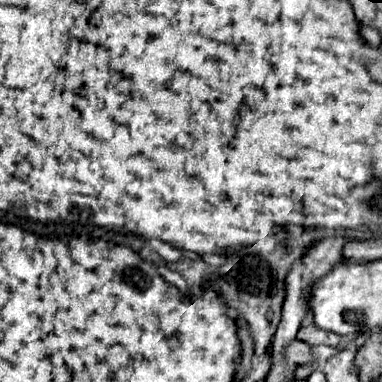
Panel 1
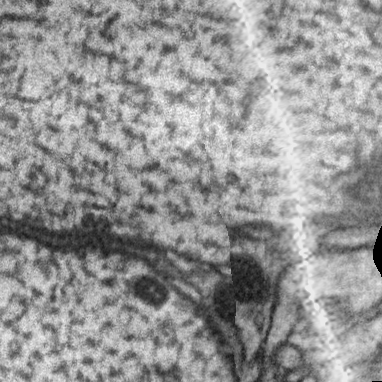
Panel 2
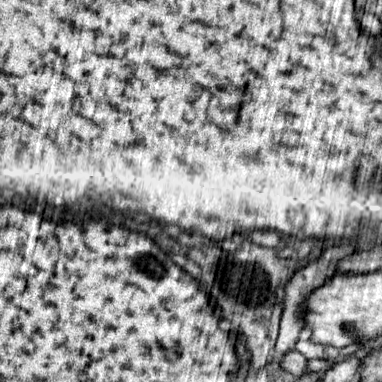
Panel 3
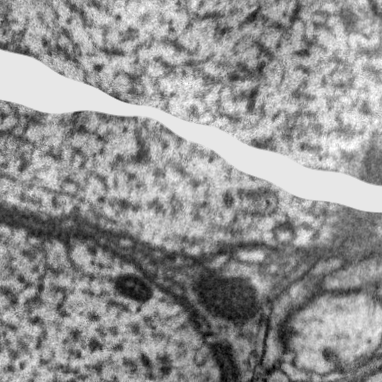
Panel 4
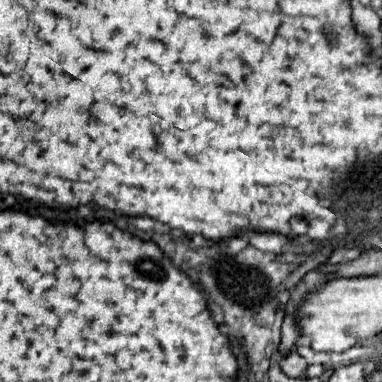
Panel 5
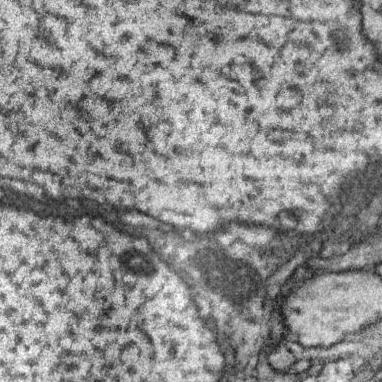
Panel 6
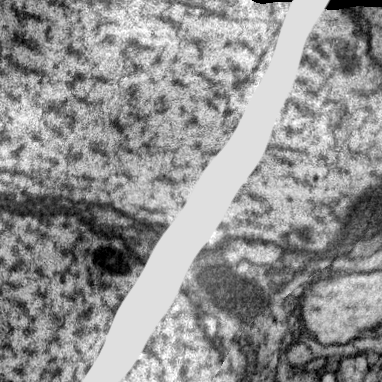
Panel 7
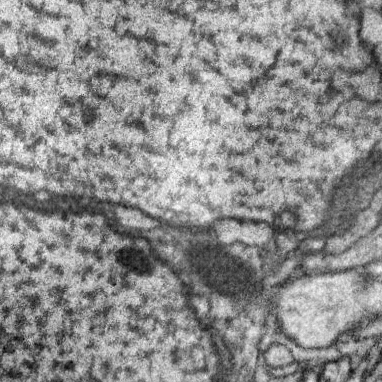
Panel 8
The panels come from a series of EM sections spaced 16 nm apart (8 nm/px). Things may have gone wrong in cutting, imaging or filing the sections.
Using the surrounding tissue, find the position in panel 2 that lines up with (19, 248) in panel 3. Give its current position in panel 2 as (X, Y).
(17, 272)

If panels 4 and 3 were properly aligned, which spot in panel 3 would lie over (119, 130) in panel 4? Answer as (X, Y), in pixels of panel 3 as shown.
(114, 120)

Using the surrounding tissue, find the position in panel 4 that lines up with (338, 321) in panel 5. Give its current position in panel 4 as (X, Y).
(318, 342)

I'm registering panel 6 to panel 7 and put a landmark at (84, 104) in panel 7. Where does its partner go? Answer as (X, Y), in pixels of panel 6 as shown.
(103, 102)

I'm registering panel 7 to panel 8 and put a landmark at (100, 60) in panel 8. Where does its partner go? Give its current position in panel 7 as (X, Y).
(81, 63)

